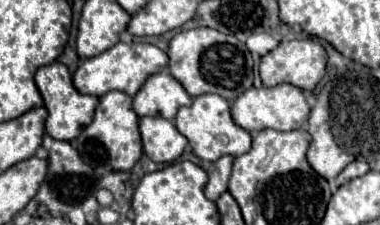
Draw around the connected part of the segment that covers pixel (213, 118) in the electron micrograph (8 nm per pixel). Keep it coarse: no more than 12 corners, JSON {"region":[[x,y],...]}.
{"region":[[221,95],[181,107],[175,127],[207,161],[239,157],[251,135]]}

